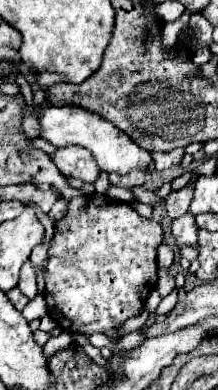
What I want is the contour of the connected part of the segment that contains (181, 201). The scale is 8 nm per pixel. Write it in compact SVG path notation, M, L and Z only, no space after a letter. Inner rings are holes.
M193 183L185 185L181 191L175 191L173 195L167 195L165 207L167 207L169 217L171 217L171 219L177 219L177 217L185 215L187 209L189 209L191 199L193 199Z

